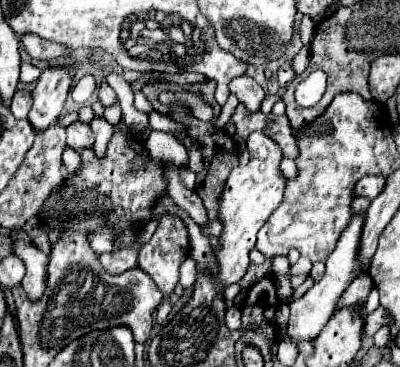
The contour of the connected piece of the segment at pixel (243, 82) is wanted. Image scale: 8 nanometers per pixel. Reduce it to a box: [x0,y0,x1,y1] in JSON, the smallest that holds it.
[228,76,264,112]

